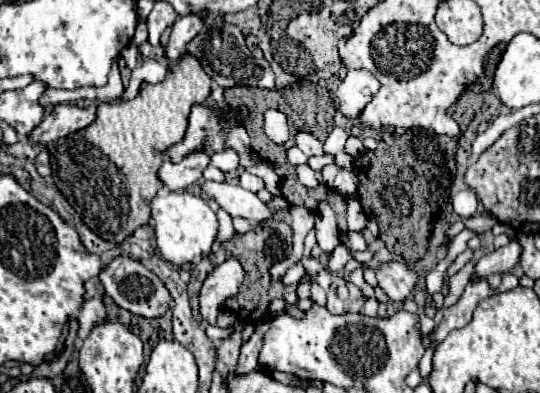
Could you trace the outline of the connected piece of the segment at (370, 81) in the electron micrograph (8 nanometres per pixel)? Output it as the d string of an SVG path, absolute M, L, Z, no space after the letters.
M348 70L336 92L340 100L340 110L348 118L356 118L378 90L380 80L370 70Z

